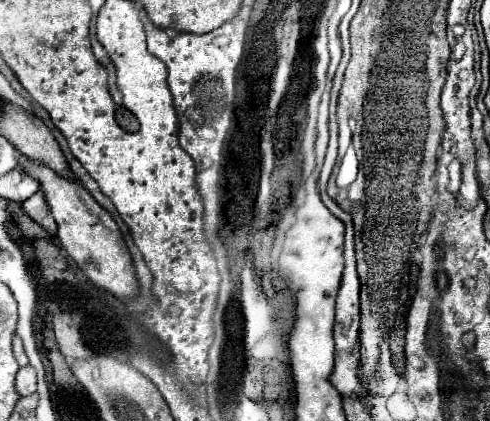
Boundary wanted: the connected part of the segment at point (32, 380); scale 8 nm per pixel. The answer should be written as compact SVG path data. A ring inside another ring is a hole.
M22 367L16 375L16 391L24 395L32 395L36 391L36 373L32 367Z

